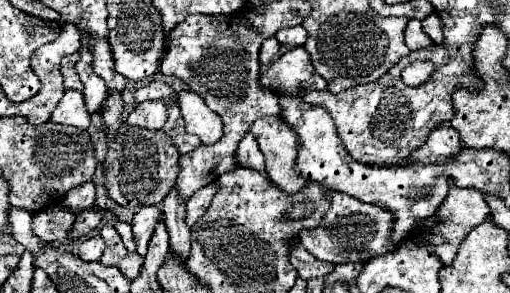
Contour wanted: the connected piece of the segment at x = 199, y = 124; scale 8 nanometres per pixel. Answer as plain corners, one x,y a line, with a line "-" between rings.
192,90
176,94
186,122
186,132
196,134
204,144
214,144
222,136
222,118
214,114
206,102

